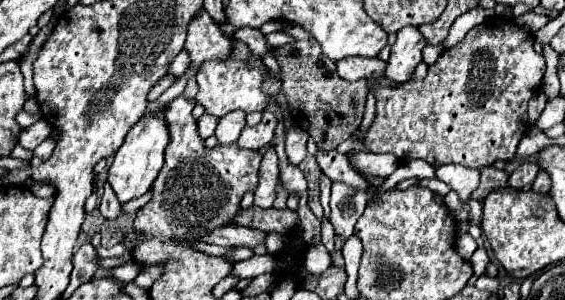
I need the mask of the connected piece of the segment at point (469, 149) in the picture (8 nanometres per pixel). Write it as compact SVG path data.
M493 16L471 28L459 44L445 48L437 62L429 66L425 80L413 80L395 88L379 86L377 80L369 82L369 90L377 98L377 116L365 134L365 144L371 152L391 152L401 162L421 158L435 168L445 164L483 168L497 160L511 160L519 140L529 130L527 102L539 92L545 74L545 58L533 50L533 36L511 22L509 18Z

